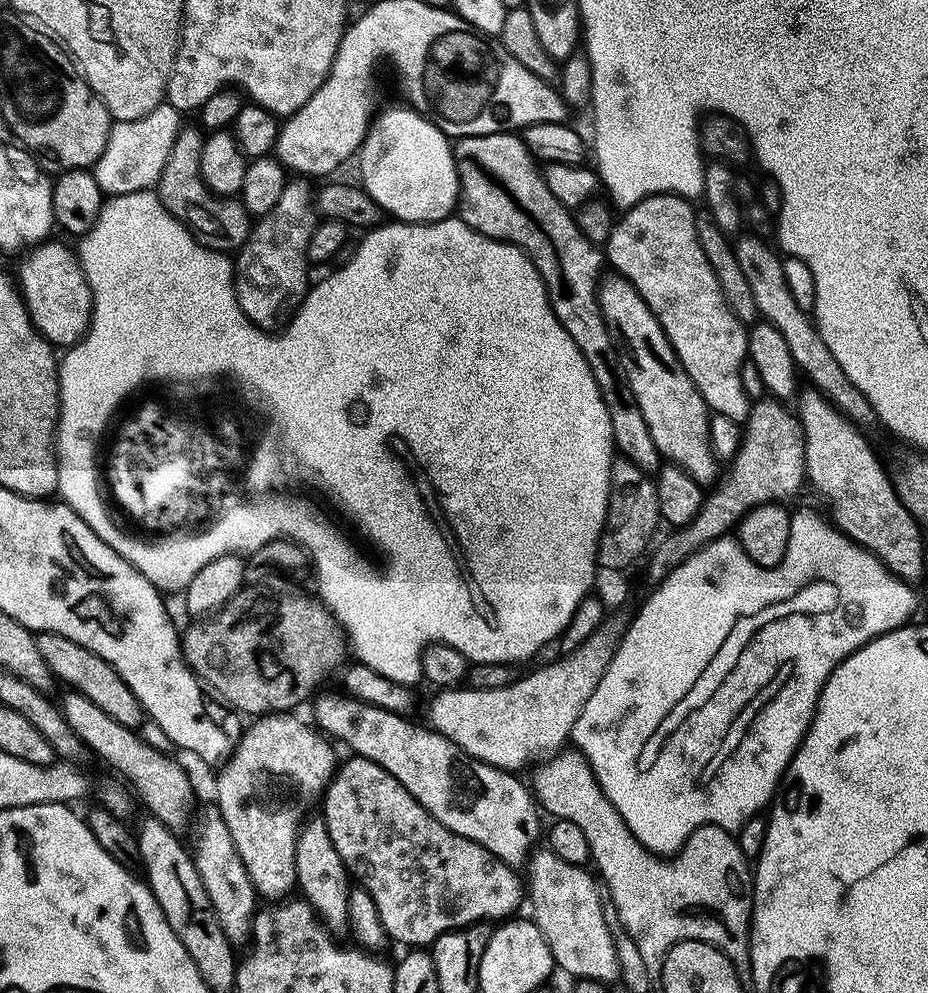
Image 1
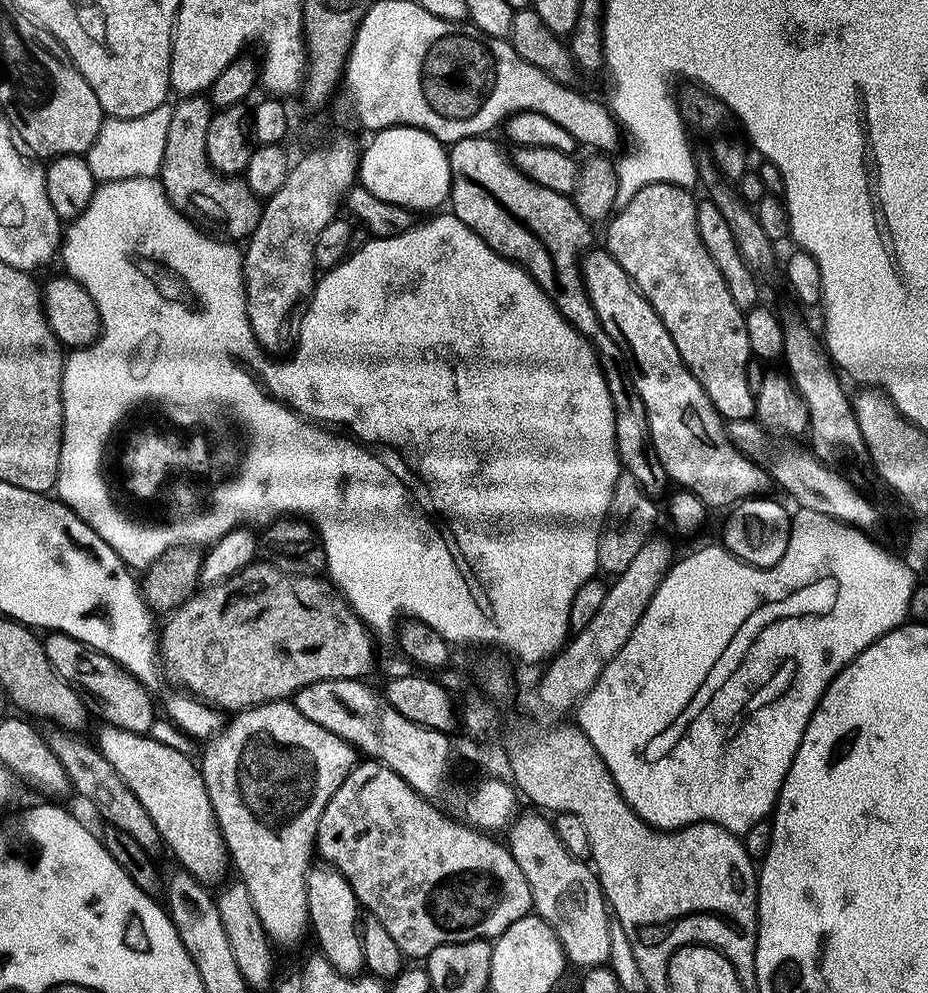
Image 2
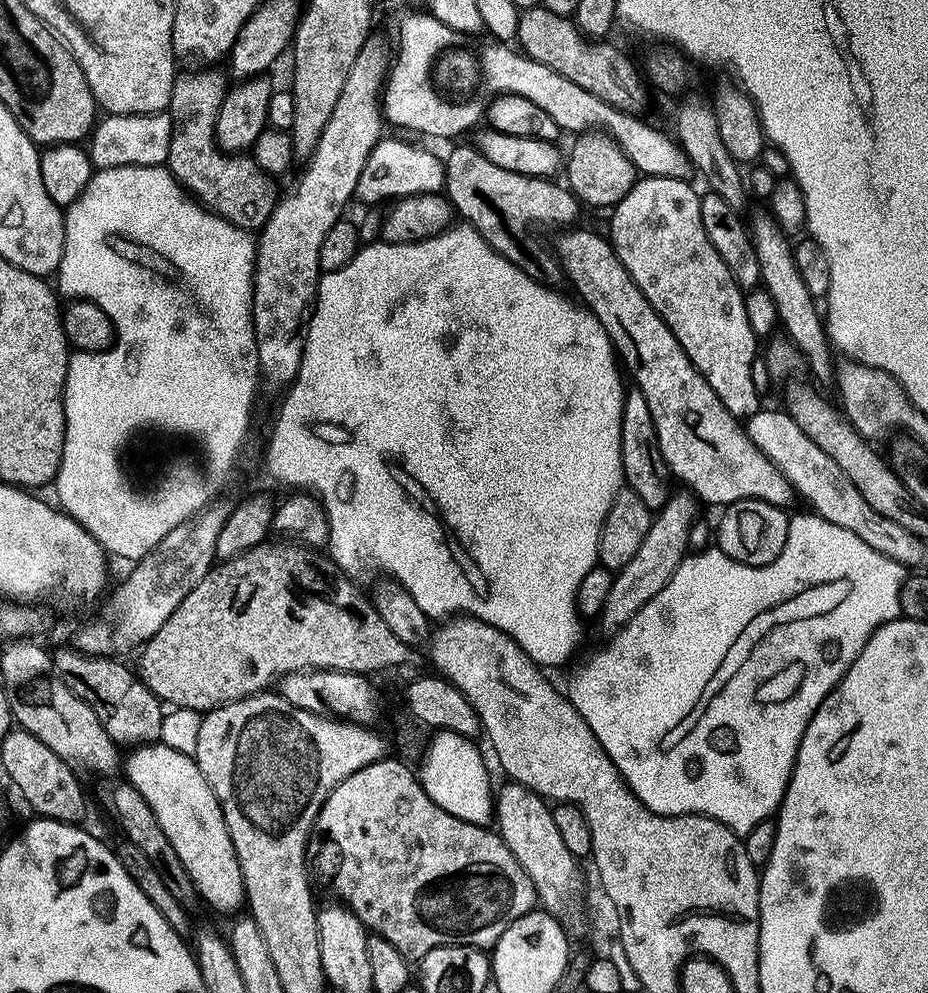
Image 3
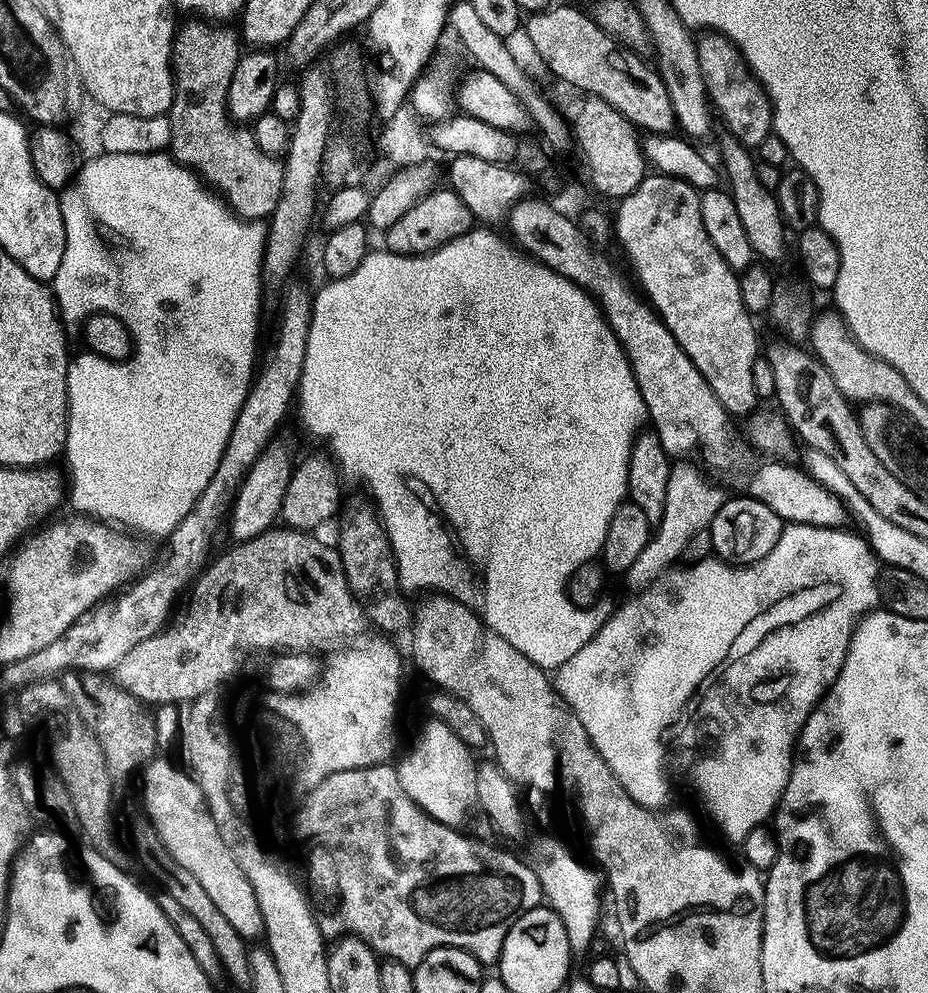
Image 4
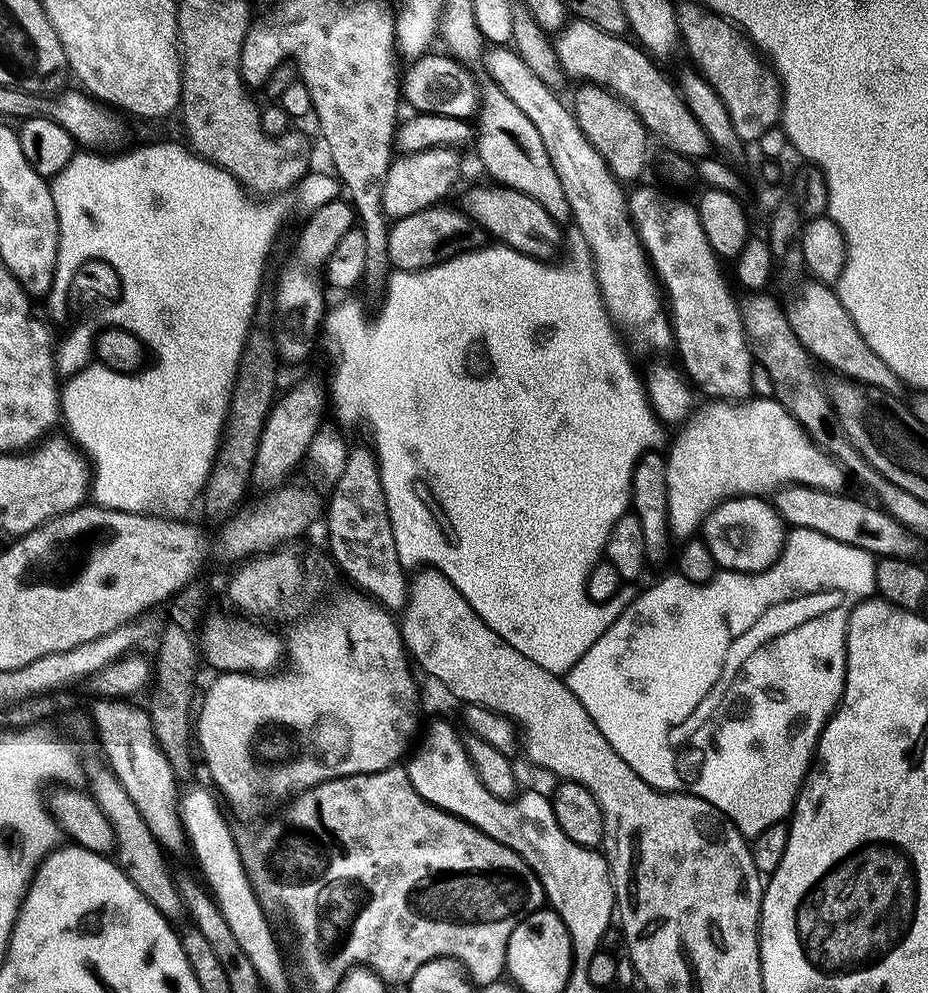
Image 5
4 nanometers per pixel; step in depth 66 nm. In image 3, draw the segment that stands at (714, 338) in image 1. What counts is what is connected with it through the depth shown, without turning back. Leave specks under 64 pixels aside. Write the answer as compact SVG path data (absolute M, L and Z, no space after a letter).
M644 176L637 179L636 185L611 209L612 248L650 306L654 306L674 338L678 338L690 362L704 375L714 394L718 394L726 410L737 418L747 418L762 408L756 384L752 381L752 355L757 355L758 338L750 330L744 305L745 293L730 274L726 262L722 262L718 250L710 246L710 238L706 238L706 226L702 226L701 193L695 192L688 182L678 176Z

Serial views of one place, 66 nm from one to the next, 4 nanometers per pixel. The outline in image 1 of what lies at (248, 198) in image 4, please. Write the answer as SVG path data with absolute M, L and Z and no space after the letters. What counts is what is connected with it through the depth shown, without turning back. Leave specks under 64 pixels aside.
M181 127L154 191L159 196L164 209L176 217L181 224L199 233L206 241L207 247L225 254L232 254L246 242L246 238L252 232L254 220L239 199L215 196L206 186L200 173L200 155L204 136L201 129L196 128Z

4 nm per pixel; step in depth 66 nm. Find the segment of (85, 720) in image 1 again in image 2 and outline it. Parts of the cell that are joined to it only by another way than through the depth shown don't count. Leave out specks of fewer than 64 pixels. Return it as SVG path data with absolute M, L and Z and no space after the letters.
M111 726L101 729L98 739L101 754L110 766L114 766L114 770L118 770L118 778L134 790L134 798L146 806L150 822L158 826L165 849L176 855L180 863L177 865L205 886L212 886L215 880L222 879L224 867L229 867L230 857L199 767L191 764L178 749L160 740L151 740L151 735Z

